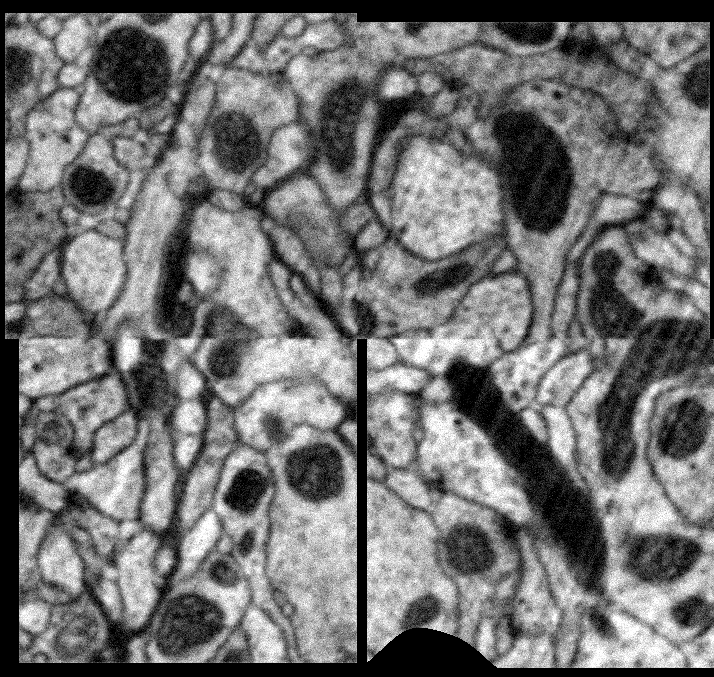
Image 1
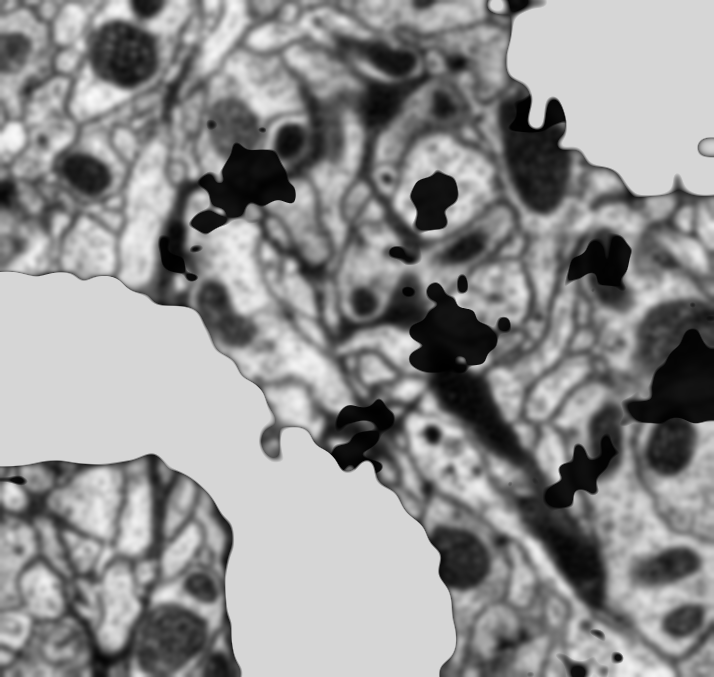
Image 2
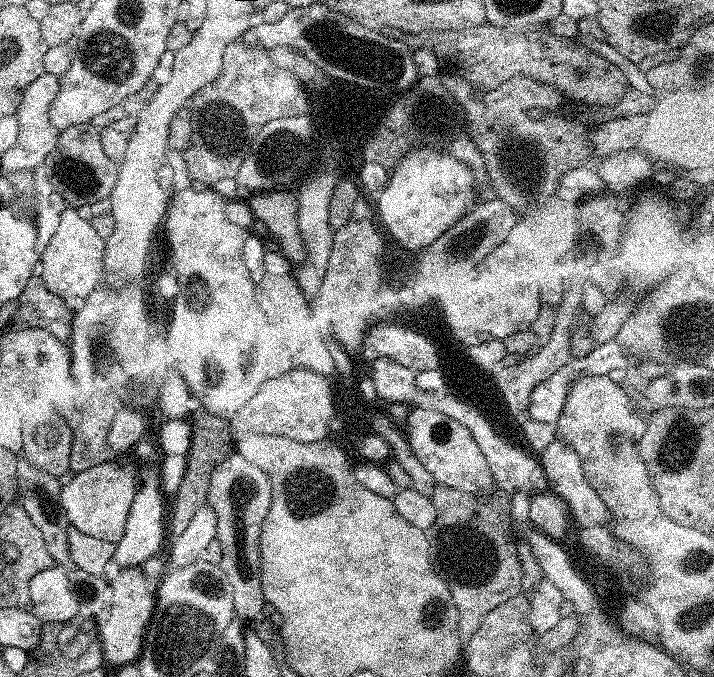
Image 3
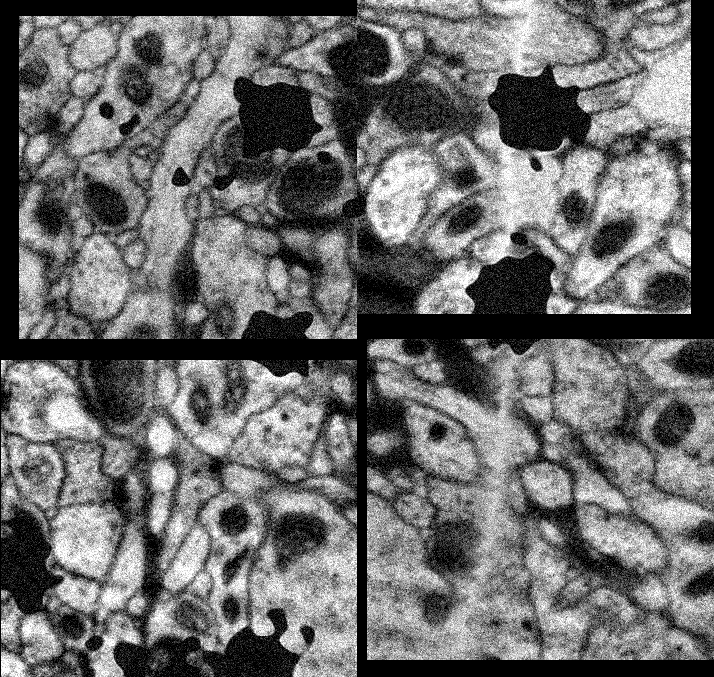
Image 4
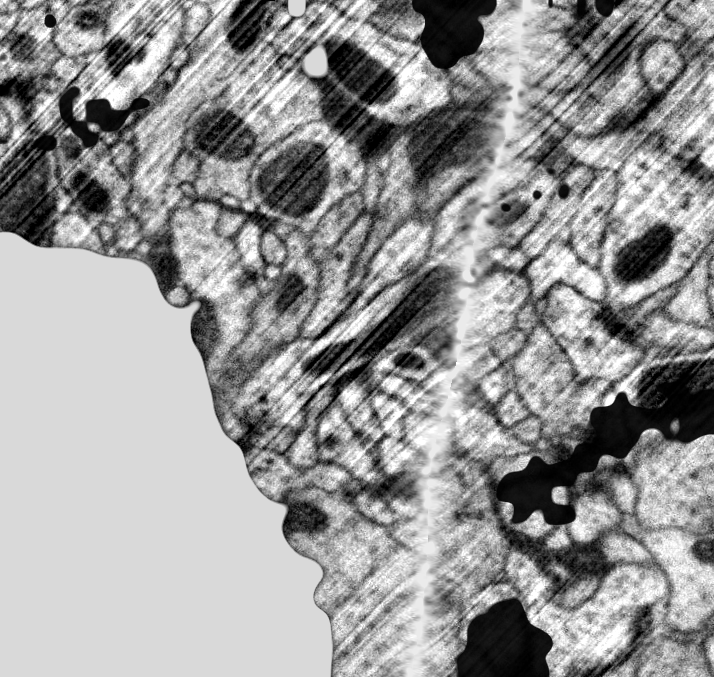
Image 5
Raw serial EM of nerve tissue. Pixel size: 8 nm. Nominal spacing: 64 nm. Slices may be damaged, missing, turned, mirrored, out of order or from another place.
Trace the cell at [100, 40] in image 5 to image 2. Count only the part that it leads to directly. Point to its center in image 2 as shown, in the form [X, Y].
[73, 19]

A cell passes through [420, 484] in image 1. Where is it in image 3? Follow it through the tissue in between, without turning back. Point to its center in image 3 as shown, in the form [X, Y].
[412, 506]

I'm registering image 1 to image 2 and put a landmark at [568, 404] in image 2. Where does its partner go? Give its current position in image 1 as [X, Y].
[577, 394]

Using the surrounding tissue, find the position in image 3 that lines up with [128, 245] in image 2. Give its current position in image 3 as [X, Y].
[117, 247]

